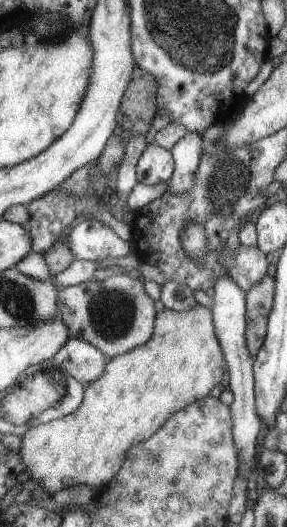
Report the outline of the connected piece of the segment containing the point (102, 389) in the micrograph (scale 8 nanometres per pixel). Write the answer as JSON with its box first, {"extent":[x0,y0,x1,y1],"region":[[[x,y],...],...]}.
{"extent":[21,303,225,496],"region":[[[197,303],[197,306],[185,312],[169,309],[157,312],[156,329],[151,340],[129,353],[111,359],[105,374],[86,386],[85,400],[77,412],[34,427],[24,435],[21,450],[30,480],[37,481],[50,496],[63,489],[83,485],[99,495],[117,477],[135,444],[141,444],[153,436],[174,413],[203,396],[207,397],[209,390],[221,382],[225,364],[218,341],[212,324],[212,311],[205,306]]]}

